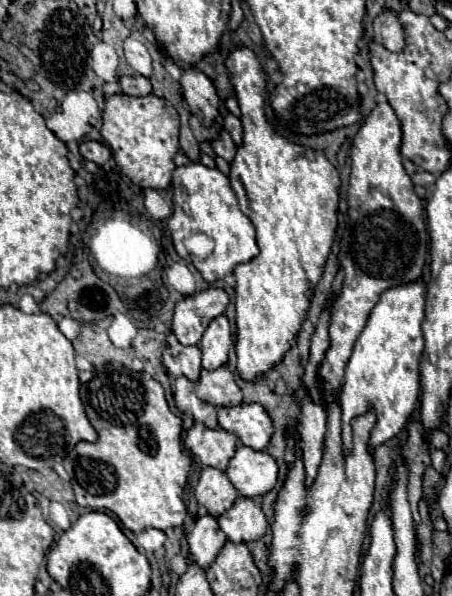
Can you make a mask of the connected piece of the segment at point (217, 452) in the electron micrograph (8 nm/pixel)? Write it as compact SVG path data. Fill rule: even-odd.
M195 422L193 428L187 430L185 446L191 450L203 466L213 466L219 470L227 468L227 462L235 454L239 438L223 428L207 428L203 422Z

